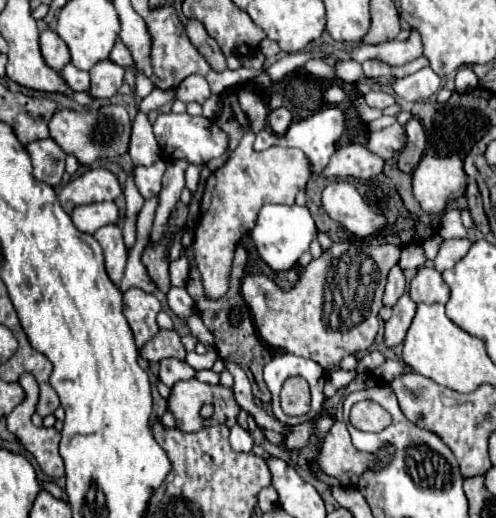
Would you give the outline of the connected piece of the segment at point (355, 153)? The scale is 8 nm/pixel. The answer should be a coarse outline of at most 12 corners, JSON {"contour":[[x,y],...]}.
{"contour":[[365,145],[335,151],[325,177],[371,179],[385,167]]}

